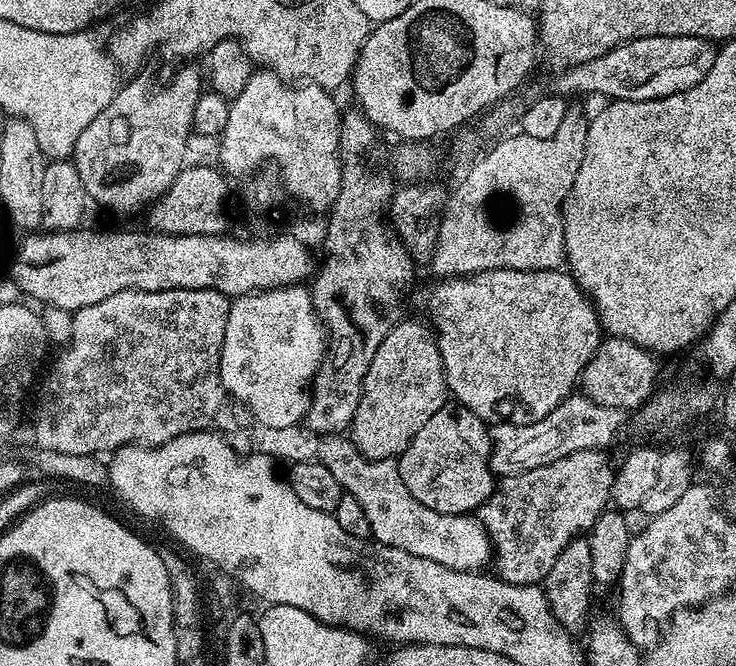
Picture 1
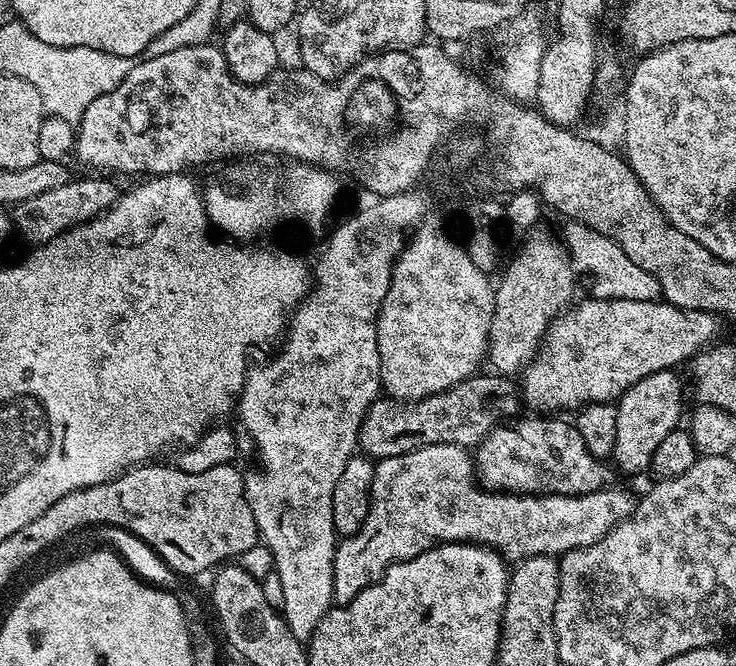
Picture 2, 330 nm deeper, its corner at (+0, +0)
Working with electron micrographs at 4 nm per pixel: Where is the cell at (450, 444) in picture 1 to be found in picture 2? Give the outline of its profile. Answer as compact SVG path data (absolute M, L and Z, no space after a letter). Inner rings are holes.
M536 418L540 420L528 420L524 424L524 429L519 432L516 428L504 428L508 426L497 426L475 445L474 448L474 471L478 477L479 483L483 485L489 492L503 492L505 494L527 494L529 496L581 496L587 492L601 491L613 483L613 469L607 463L601 462L595 456L590 454L590 450L586 450L586 442L582 442L582 434L578 434L575 423L564 420L544 420L548 418Z

